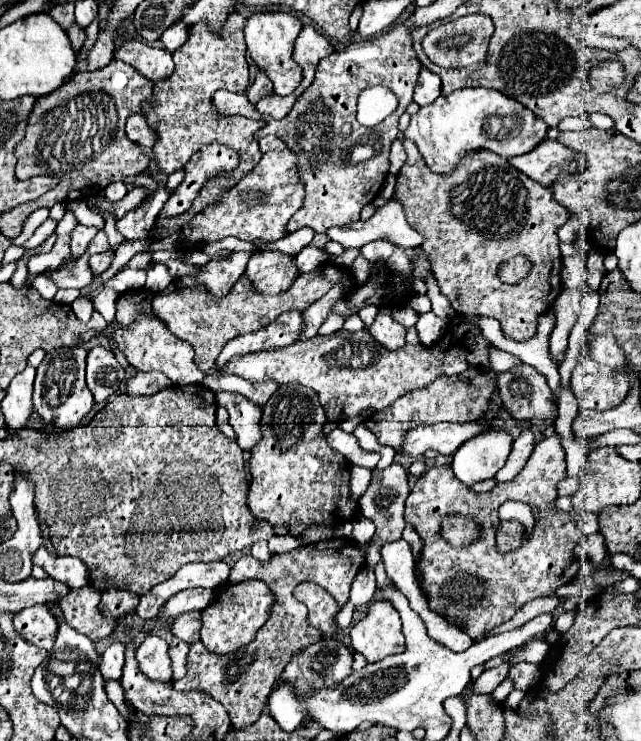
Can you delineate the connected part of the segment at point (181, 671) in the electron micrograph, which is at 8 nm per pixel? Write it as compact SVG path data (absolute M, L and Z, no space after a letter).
M172 638L170 642L170 648L168 648L168 654L172 658L172 680L178 680L186 674L186 654L190 650L190 644L182 642L180 638Z

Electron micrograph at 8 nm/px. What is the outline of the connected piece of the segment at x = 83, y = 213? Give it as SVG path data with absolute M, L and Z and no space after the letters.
M71 201L66 204L67 210L72 210L79 223L85 226L93 226L97 229L103 229L104 219L94 212L91 212L87 206L76 206L76 201Z

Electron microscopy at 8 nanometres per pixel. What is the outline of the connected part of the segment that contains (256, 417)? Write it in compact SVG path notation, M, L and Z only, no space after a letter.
M218 392L216 404L224 406L230 412L230 426L236 432L236 442L242 450L250 450L260 438L260 416L262 408L254 406L248 398L234 392Z

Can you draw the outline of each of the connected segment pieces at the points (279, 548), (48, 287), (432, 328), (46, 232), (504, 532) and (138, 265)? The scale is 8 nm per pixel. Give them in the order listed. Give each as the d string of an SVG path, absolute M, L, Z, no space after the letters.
M286 534L286 536L272 536L268 540L268 548L272 554L282 554L282 552L290 552L294 546L300 546L302 542L296 540L294 536Z
M40 274L40 276L34 278L32 288L36 288L42 294L42 298L46 298L46 300L52 300L54 294L56 294L56 290L58 290L56 284L48 276L44 276L44 274Z
M426 312L418 318L416 330L420 334L420 342L424 346L432 346L446 332L446 322L442 318L438 318L434 312Z
M48 218L44 224L40 224L40 226L38 226L38 230L34 232L34 236L32 236L30 240L26 240L26 242L24 242L24 248L36 248L38 244L42 244L42 242L44 242L44 240L46 240L54 230L56 230L56 224L58 224L56 220Z
M516 520L502 522L498 528L498 536L496 536L498 550L508 552L508 550L518 548L522 542L522 536L524 536L524 526L520 522L516 522Z
M139 252L128 262L124 268L129 267L132 269L146 270L151 261L152 258L149 252Z

